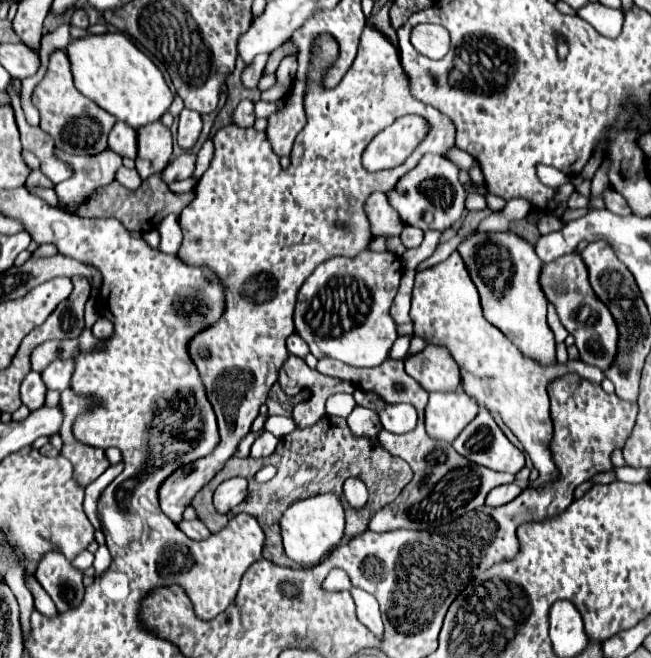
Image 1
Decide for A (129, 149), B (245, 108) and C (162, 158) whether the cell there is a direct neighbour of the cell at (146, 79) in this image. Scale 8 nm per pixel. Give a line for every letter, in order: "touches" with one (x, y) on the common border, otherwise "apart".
A: touches (127, 124)
B: apart
C: touches (148, 124)

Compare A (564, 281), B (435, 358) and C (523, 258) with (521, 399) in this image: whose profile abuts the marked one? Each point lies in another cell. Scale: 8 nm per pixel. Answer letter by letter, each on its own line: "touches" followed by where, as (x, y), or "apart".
A: touches (592, 365)
B: touches (447, 350)
C: touches (491, 322)

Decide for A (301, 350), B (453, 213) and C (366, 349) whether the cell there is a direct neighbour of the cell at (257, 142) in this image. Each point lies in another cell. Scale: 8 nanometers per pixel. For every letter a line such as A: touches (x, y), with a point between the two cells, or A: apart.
A: touches (286, 340)
B: touches (414, 166)
C: touches (311, 274)

